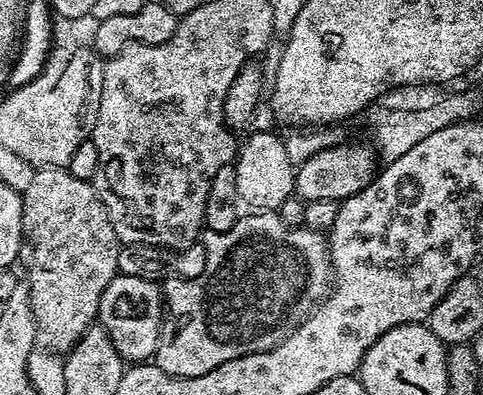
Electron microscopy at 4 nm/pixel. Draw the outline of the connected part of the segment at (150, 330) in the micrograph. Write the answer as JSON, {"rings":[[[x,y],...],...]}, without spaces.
{"rings":[[[117,274],[102,292],[98,322],[110,334],[115,349],[127,363],[149,361],[161,343],[160,326],[164,294],[155,284],[157,283],[149,277]]]}

